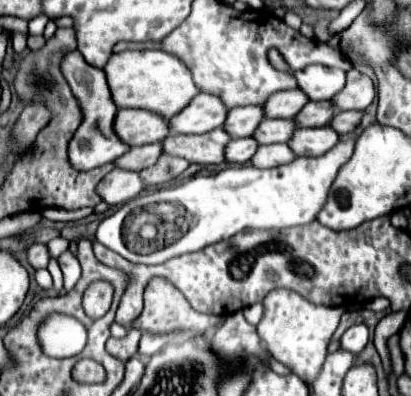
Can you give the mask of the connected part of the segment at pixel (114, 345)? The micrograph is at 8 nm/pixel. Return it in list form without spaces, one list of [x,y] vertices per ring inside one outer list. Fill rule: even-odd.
[[[130,329],[124,339],[114,339],[114,337],[110,337],[108,343],[106,343],[106,351],[108,351],[110,355],[122,359],[122,361],[128,361],[132,355],[136,355],[140,337],[142,337],[142,333],[136,331],[136,329]]]

